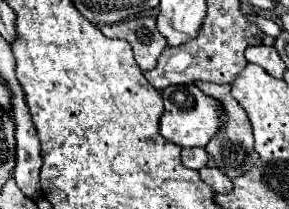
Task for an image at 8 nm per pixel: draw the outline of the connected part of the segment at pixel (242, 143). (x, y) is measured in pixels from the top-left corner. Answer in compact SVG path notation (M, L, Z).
M196 82L196 86L204 88L204 92L216 100L222 102L224 110L226 110L226 126L220 128L220 132L208 142L206 146L206 152L214 158L216 162L216 168L220 168L220 172L224 172L230 180L234 180L236 176L242 176L244 172L248 172L256 160L258 160L258 154L254 150L254 136L252 136L252 124L244 112L244 108L240 108L240 104L232 98L230 94L230 84L210 84L210 82Z

